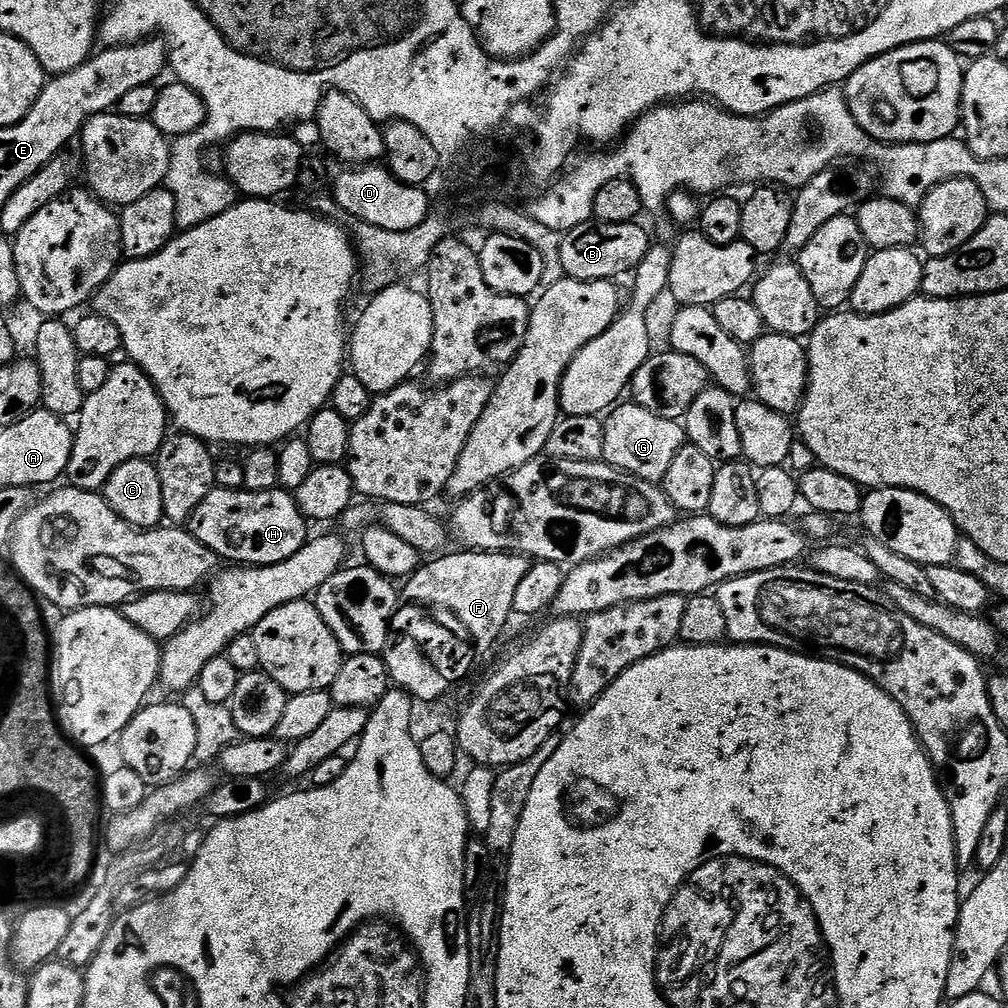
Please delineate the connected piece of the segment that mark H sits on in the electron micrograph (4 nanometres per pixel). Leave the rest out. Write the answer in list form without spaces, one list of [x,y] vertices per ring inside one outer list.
[[[277,486],[265,492],[247,490],[226,490],[215,487],[212,493],[194,510],[190,521],[190,531],[210,550],[214,550],[221,561],[236,566],[259,566],[262,564],[284,564],[286,558],[298,554],[298,550],[309,539],[309,521],[304,519],[302,510],[296,505],[296,497]]]

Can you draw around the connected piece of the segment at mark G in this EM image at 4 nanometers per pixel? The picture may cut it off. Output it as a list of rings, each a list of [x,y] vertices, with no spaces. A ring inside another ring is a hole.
[[[631,402],[617,403],[607,413],[603,426],[603,463],[613,464],[618,470],[649,480],[651,484],[664,481],[666,470],[670,470],[670,462],[674,462],[674,454],[678,454],[678,450],[682,450],[686,443],[681,421],[650,414],[650,410]]]

